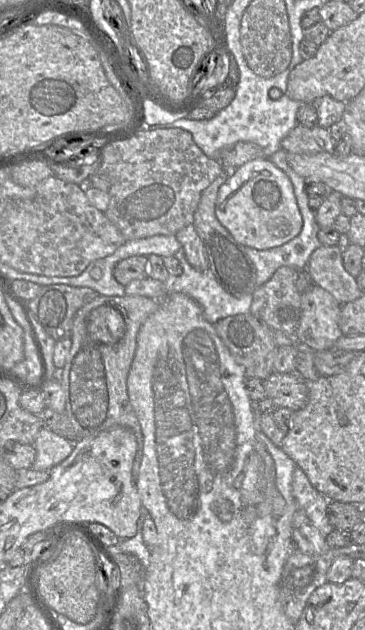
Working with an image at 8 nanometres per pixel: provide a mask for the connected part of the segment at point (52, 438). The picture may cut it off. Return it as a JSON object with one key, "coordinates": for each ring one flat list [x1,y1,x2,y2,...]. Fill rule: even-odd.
{"coordinates":[[41,428,33,443,36,457,31,468,50,471,71,454,74,443,49,429]]}

